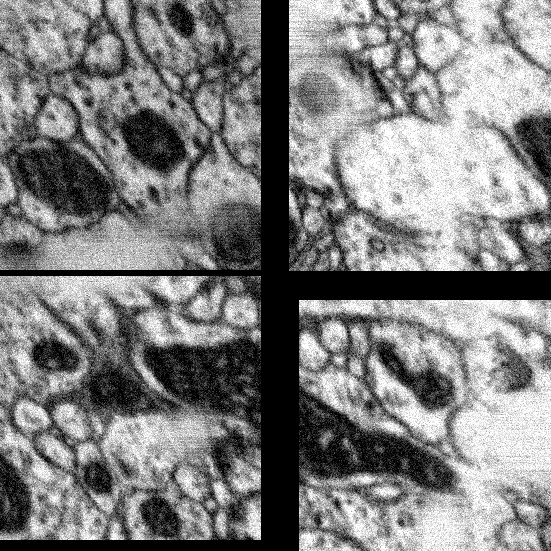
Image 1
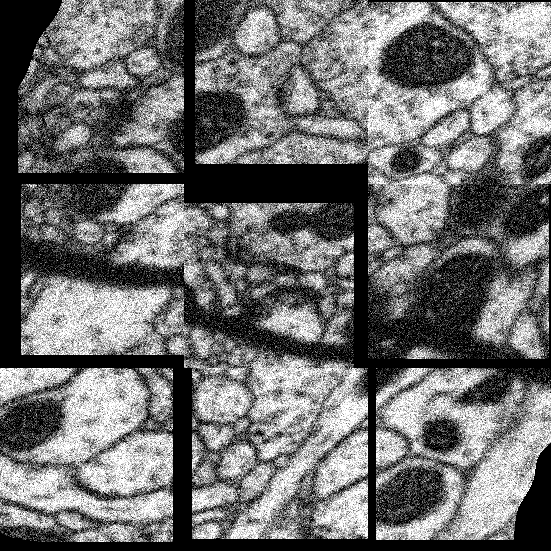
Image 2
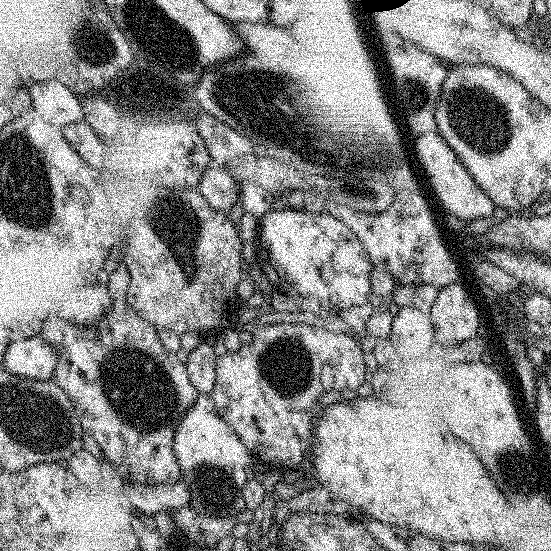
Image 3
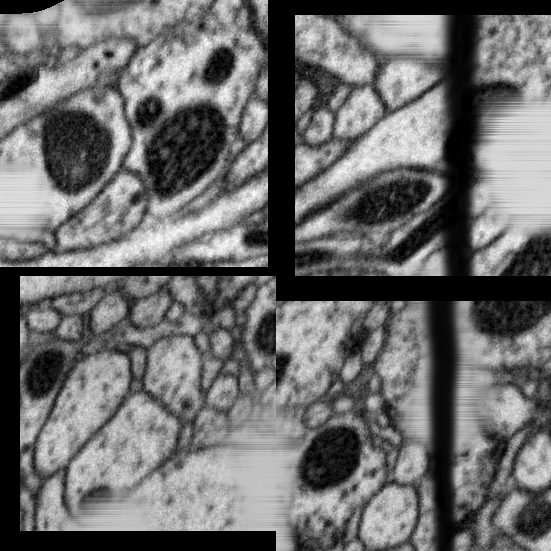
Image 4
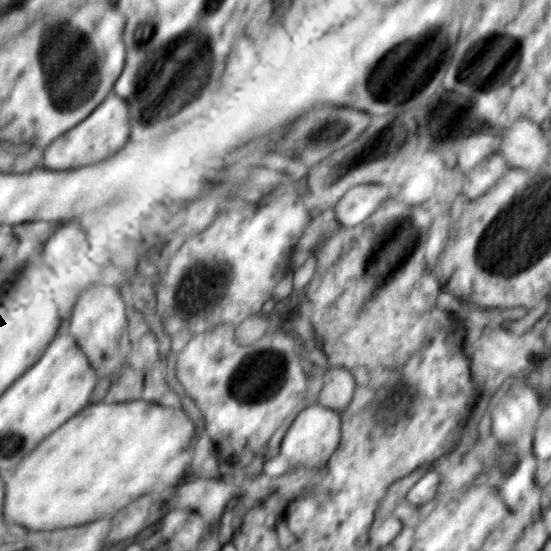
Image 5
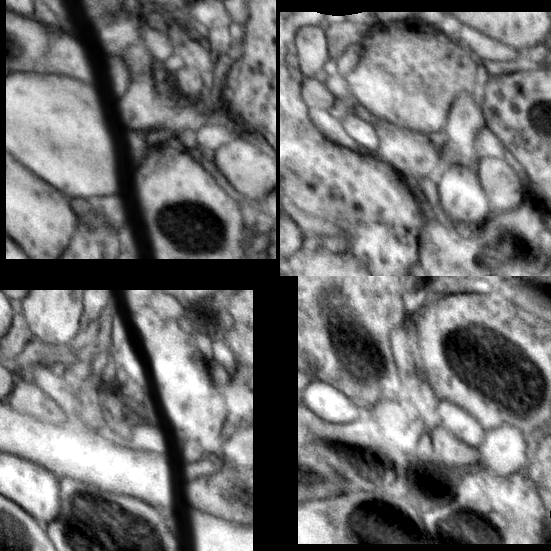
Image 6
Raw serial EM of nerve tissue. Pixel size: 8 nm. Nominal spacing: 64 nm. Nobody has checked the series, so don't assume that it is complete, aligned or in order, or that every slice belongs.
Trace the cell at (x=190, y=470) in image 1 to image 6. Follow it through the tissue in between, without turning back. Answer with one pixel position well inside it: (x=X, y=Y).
(x=327, y=403)

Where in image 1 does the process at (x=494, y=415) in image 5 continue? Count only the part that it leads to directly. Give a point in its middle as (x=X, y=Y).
(x=59, y=120)

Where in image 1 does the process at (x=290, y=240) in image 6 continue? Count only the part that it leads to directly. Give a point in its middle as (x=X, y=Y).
(x=210, y=98)

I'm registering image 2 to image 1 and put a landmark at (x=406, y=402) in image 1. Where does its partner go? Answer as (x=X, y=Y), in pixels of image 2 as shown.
(x=432, y=394)

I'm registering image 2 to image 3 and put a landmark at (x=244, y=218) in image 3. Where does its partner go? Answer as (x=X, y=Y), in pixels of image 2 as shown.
(x=325, y=283)

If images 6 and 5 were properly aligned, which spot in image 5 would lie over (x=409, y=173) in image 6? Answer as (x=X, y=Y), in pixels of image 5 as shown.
(x=464, y=446)

